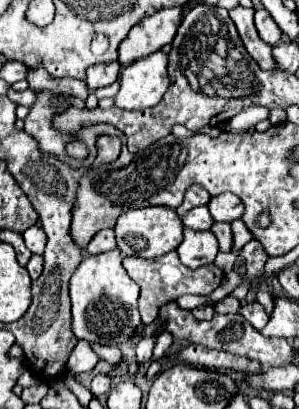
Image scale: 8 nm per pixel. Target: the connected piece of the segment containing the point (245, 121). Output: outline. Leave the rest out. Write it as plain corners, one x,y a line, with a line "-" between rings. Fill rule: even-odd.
251,106
251,108
245,108
243,112
239,112
237,116
233,116
229,120
229,128
235,132
247,132
249,128
253,128
261,120
269,120
269,108

